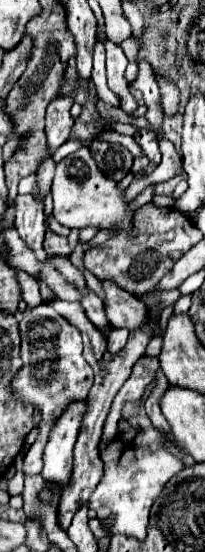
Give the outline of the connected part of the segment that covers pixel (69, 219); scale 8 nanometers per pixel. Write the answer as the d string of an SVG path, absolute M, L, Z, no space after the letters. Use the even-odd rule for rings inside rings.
M83 146L57 164L53 178L53 216L67 228L81 230L87 226L95 226L101 230L113 230L115 234L129 234L133 230L135 210L131 208L131 202L125 200L123 190L117 188L117 182L107 178L97 168L91 150Z

